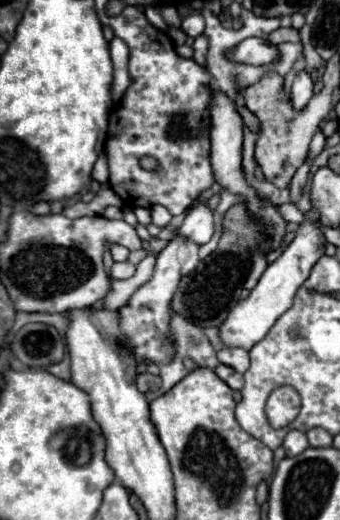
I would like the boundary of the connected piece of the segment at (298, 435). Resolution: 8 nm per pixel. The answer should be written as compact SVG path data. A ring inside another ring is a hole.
M293 429L293 431L289 431L289 433L287 433L287 437L285 437L285 441L283 441L283 447L285 447L285 451L287 451L287 455L289 455L289 457L299 455L301 451L305 451L305 449L309 447L307 435L305 435L303 431Z

